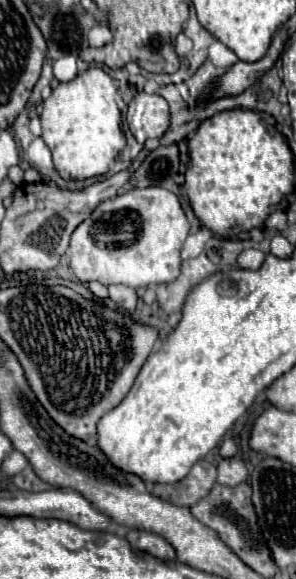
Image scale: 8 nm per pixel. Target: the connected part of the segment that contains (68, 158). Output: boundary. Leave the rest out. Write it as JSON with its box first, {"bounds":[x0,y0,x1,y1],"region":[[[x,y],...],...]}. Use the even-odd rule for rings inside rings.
{"bounds":[39,68,127,180],"region":[[[89,68],[71,82],[53,86],[51,96],[43,102],[39,114],[43,134],[55,162],[55,170],[63,180],[87,180],[109,172],[111,162],[125,148],[127,140],[121,128],[121,110],[115,102],[115,80],[101,68]]]}

